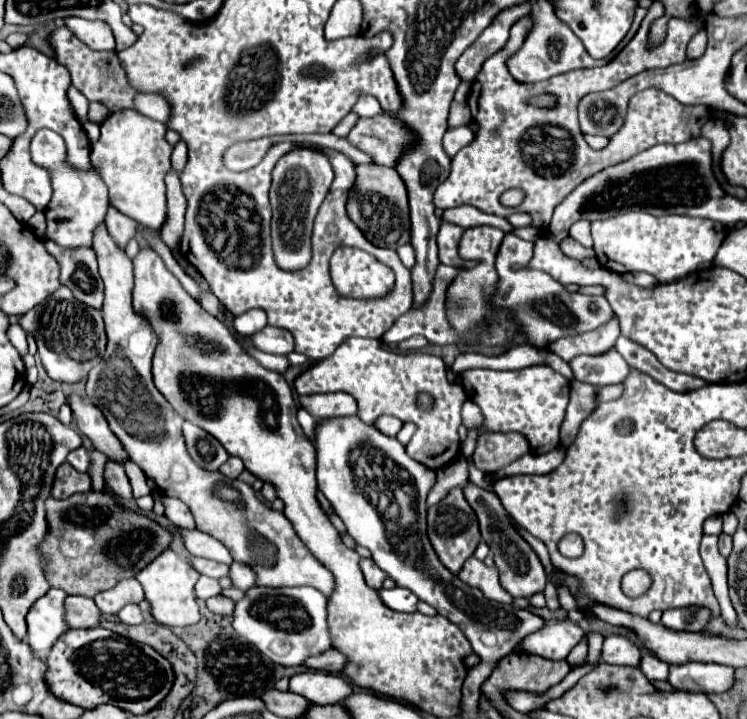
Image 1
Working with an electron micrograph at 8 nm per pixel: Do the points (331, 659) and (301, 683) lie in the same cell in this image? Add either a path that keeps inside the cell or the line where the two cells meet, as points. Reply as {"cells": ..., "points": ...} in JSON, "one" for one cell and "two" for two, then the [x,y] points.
{"cells":"two","points":[[303,669],[311,671],[320,671],[326,674],[341,674]]}

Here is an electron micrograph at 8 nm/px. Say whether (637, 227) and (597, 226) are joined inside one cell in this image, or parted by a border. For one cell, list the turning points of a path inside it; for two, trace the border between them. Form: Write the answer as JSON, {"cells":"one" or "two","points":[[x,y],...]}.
{"cells":"one","points":[[617,224]]}

